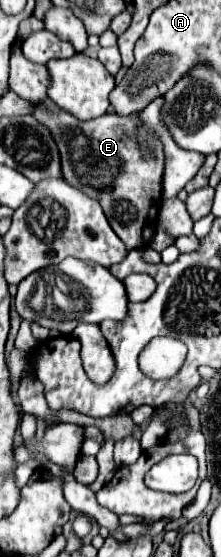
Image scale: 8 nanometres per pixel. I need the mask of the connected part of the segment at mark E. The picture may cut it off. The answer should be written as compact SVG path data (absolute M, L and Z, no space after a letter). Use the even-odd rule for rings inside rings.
M45 101L35 105L33 117L53 133L61 155L63 179L101 203L109 225L129 251L143 247L143 235L155 233L157 225L165 155L158 136L143 127L137 127L139 113L129 117L107 113L105 117L97 117L93 121L79 121L71 113L53 105L53 101ZM137 141L153 147L151 159L141 157Z

